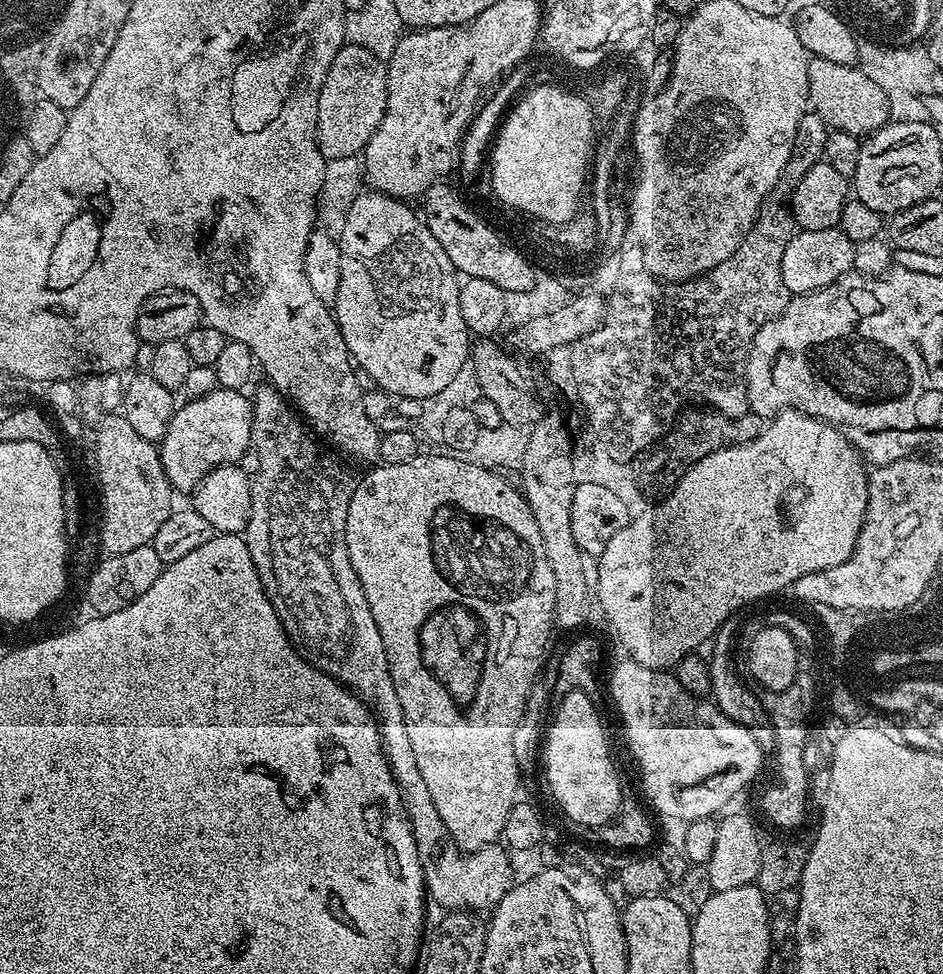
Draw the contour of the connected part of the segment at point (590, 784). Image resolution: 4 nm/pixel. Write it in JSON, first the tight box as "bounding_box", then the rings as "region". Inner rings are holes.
{"bounding_box":[542,692,622,830],"region":[[[572,692],[569,696],[565,696],[559,701],[560,709],[557,710],[556,717],[553,718],[552,725],[548,728],[548,736],[546,732],[546,739],[542,744],[542,774],[544,770],[544,776],[548,779],[548,788],[552,791],[553,798],[560,803],[561,810],[564,811],[574,823],[581,824],[584,828],[599,830],[604,824],[610,823],[610,821],[616,817],[616,813],[619,812],[622,803],[622,795],[620,796],[620,776],[616,773],[616,764],[612,761],[612,748],[608,745],[608,732],[604,729],[604,724],[600,721],[600,712],[592,705],[592,701],[594,701],[593,697],[584,692]]]}

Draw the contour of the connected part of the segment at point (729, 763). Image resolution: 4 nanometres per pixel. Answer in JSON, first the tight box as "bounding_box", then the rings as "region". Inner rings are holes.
{"bounding_box":[608,658,764,820],"region":[[[627,658],[621,660],[608,680],[608,688],[620,711],[632,756],[640,763],[640,780],[648,795],[647,803],[653,809],[656,807],[661,817],[670,820],[715,817],[721,810],[727,809],[731,805],[728,803],[759,774],[764,752],[756,741],[757,733],[724,716],[714,706],[709,707],[708,720],[699,720],[698,710],[678,710],[678,690],[686,700],[693,700],[694,696],[676,678],[670,679],[664,692],[660,685],[661,673],[657,669],[647,668]],[[678,784],[694,784],[696,790],[704,792],[698,800],[694,800],[700,802],[694,804],[694,810],[684,806],[684,788],[678,806]]]}

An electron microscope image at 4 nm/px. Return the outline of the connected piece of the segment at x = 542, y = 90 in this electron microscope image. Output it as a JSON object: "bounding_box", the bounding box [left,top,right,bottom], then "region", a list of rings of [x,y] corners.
{"bounding_box":[492,84,588,220],"region":[[[542,84],[534,88],[515,101],[495,134],[492,147],[496,149],[496,189],[504,196],[502,200],[512,200],[513,206],[528,208],[528,212],[548,216],[548,220],[564,220],[576,208],[576,192],[580,192],[580,176],[584,176],[584,160],[588,160],[588,108],[572,96],[564,96],[564,92]]]}

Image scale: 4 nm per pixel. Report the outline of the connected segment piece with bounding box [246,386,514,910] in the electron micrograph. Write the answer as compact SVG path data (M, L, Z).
M263 387L251 397L251 446L258 450L260 469L256 476L251 477L252 513L246 533L252 566L258 570L264 592L276 608L276 613L282 618L292 616L301 638L316 655L314 663L317 669L352 689L371 707L380 726L384 755L388 757L392 777L400 790L402 808L412 829L418 854L421 858L436 856L432 864L424 864L424 882L431 899L433 896L444 910L491 910L513 886L512 856L509 849L499 843L489 844L476 852L460 851L452 843L446 822L442 822L442 814L438 814L438 806L434 806L434 798L430 798L430 790L422 779L422 770L418 770L418 758L414 758L414 750L410 747L410 734L402 718L402 705L398 703L398 694L394 690L394 678L390 678L386 646L382 646L378 622L374 622L374 614L370 614L370 602L366 602L366 594L358 582L358 574L354 574L354 566L350 566L346 550L346 510L352 497L353 481L348 481L347 470L304 429L305 421L293 411L289 401L275 388Z

